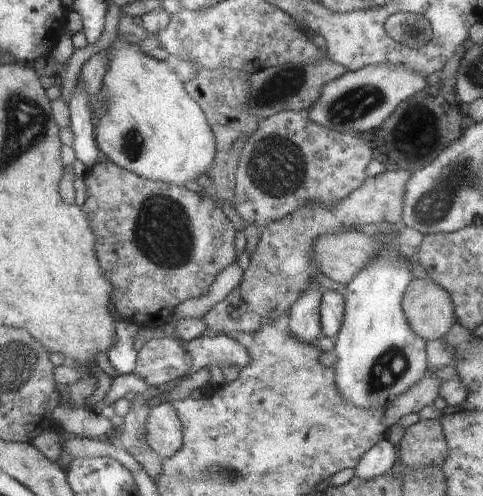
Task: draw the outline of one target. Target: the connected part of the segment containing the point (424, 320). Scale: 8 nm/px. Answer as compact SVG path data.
M428 278L410 281L401 300L410 328L422 340L438 340L456 322L449 293Z

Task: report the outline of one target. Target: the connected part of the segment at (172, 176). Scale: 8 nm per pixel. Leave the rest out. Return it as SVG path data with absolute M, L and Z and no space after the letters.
M119 36L110 48L110 60L102 84L103 94L109 99L109 105L94 123L98 148L106 154L108 161L121 169L137 173L139 177L178 186L191 180L196 181L207 171L215 155L215 136L202 109L186 92L169 60L158 60L147 55L137 43L128 43Z

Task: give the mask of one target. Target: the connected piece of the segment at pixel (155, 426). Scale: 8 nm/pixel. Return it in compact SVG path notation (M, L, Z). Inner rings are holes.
M172 403L149 408L146 423L147 443L162 458L172 456L183 445L183 428Z

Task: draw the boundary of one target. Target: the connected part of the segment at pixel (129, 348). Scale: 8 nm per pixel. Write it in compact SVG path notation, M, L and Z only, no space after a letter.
M124 318L118 319L114 324L114 340L106 351L114 375L127 375L133 372L137 359L134 342L139 329L131 320Z

